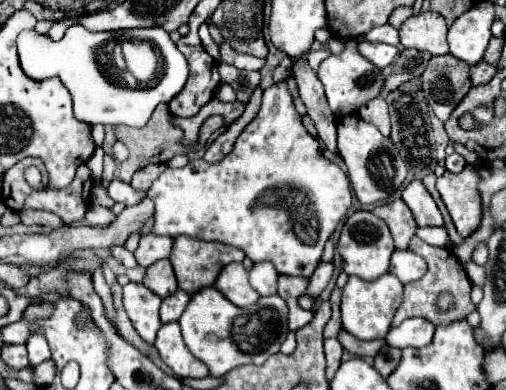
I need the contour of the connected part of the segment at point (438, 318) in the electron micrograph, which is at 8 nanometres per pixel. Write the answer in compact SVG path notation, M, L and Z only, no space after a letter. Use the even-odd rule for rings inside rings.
M413 237L411 239L411 245L409 249L417 255L421 255L425 261L427 261L427 273L419 279L419 281L411 281L405 285L405 295L403 295L403 303L401 307L397 309L395 317L393 317L393 325L399 325L403 323L405 319L409 317L423 317L427 321L431 321L435 327L437 325L449 325L453 321L459 321L459 319L465 319L469 313L473 313L477 307L471 303L471 281L467 279L467 273L463 269L463 265L455 259L455 255L451 253L451 249L445 249L445 247L433 247L433 245L427 245L423 243L419 237ZM443 291L449 291L453 293L455 297L455 305L451 307L451 311L447 313L441 313L437 307L435 307L435 301L439 297L439 293Z

